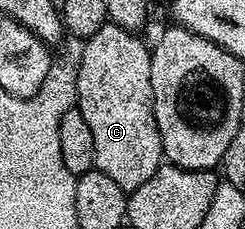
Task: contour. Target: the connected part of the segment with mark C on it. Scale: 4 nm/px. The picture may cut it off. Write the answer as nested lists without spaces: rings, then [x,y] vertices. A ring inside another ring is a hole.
[[[107,22],[92,37],[82,43],[82,56],[78,59],[78,102],[76,110],[84,113],[84,122],[92,133],[92,141],[96,148],[94,165],[100,173],[108,173],[116,185],[127,193],[140,189],[152,173],[164,162],[162,142],[154,116],[152,101],[152,69],[150,68],[151,48],[145,47],[138,40],[139,36],[132,31],[126,31],[120,25]]]

